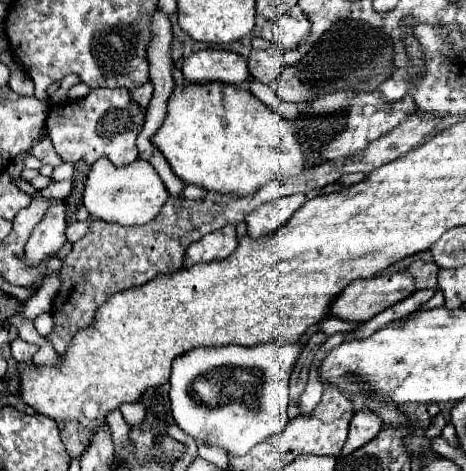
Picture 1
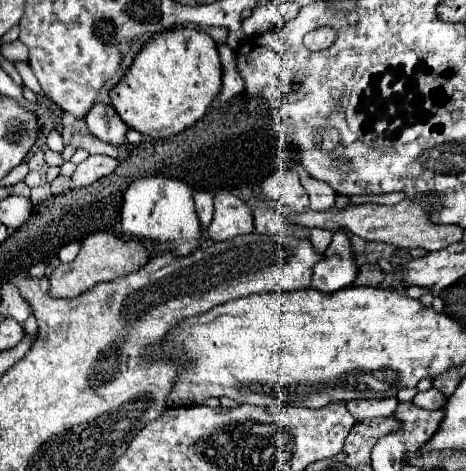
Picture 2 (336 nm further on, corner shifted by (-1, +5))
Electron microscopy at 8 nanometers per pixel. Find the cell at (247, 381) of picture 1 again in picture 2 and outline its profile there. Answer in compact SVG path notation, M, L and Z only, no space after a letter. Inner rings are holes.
M335 231L331 245L327 247L327 257L319 261L313 269L313 281L311 285L326 295L336 293L349 287L357 277L357 263L355 263L355 251L351 247L351 241L345 233Z

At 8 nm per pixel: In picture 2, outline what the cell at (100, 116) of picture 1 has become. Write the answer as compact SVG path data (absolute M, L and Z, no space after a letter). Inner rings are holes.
M95 103L91 113L87 113L87 117L85 117L85 123L87 123L87 129L97 139L101 139L105 143L111 143L115 147L123 147L125 145L127 125L121 121L121 117L113 109L113 105Z

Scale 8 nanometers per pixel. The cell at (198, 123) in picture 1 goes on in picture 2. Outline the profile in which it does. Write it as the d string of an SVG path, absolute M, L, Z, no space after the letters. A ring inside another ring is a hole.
M179 27L151 37L143 45L143 49L135 55L125 77L115 87L109 89L109 97L111 105L129 127L153 139L169 139L197 123L207 113L211 101L219 95L219 91L221 91L221 61L215 41L201 29Z

